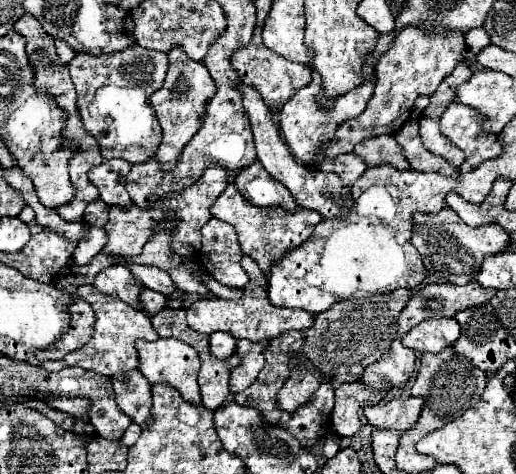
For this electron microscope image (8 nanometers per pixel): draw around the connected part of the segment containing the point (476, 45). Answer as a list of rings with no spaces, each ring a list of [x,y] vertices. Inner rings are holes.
[[[483,27],[471,29],[471,31],[467,33],[465,41],[467,41],[467,49],[469,49],[471,53],[477,53],[477,51],[481,51],[483,47],[487,47],[487,45],[491,43],[490,37],[485,33]]]

